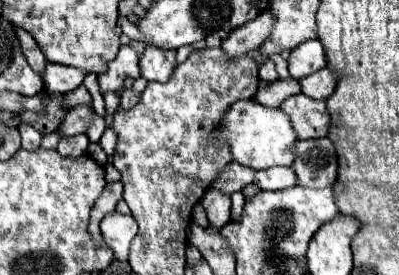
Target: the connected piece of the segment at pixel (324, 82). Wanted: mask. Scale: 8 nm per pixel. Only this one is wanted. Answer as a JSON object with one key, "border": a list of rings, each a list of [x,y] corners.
{"border":[[[324,67],[324,69],[300,79],[300,85],[302,85],[302,93],[308,97],[328,99],[336,89],[336,81],[338,81],[338,73],[332,71],[330,67]]]}

